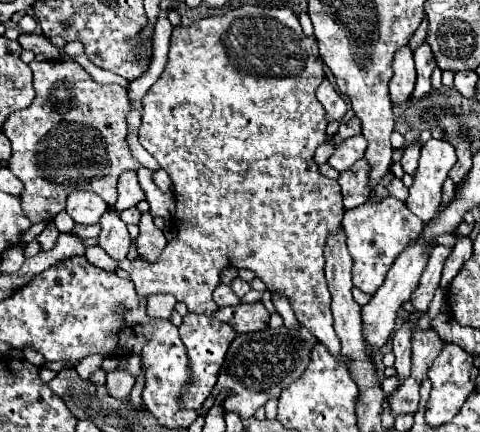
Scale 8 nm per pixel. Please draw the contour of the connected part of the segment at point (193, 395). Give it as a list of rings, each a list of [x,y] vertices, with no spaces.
[[[187,313],[183,317],[183,323],[179,327],[179,337],[187,349],[187,357],[189,357],[189,371],[191,371],[191,383],[187,383],[187,387],[183,387],[183,395],[179,395],[179,403],[185,409],[199,409],[203,405],[203,401],[207,399],[207,395],[211,393],[217,375],[219,375],[219,367],[223,365],[225,353],[229,349],[231,339],[235,339],[235,331],[231,329],[231,325],[217,321],[213,317],[207,315],[197,315],[197,313]]]

